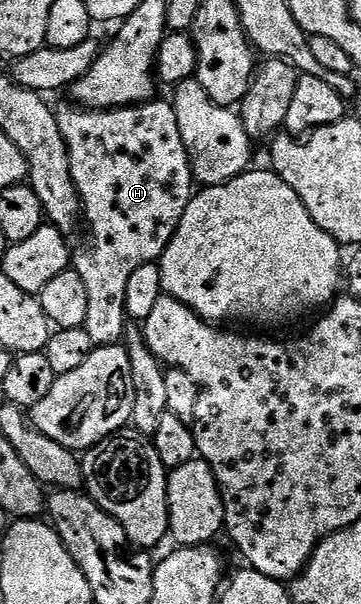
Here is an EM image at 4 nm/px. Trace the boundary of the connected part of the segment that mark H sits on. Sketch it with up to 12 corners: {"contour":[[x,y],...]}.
{"contour":[[170,101],[55,115],[97,348],[193,197]]}

